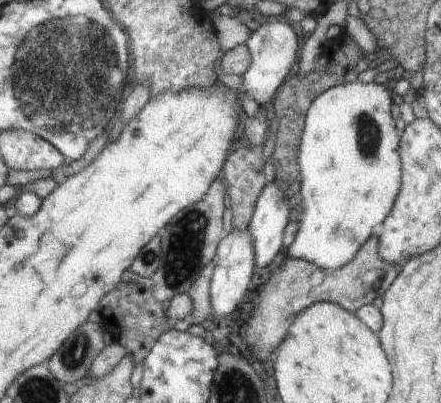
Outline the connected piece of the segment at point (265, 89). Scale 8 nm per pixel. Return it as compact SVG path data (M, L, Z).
M274 19L261 20L260 26L252 32L250 38L246 40L248 52L250 52L250 66L243 74L242 90L250 94L261 106L272 99L278 87L283 84L292 64L298 58L299 52L298 37L294 29L286 22Z

